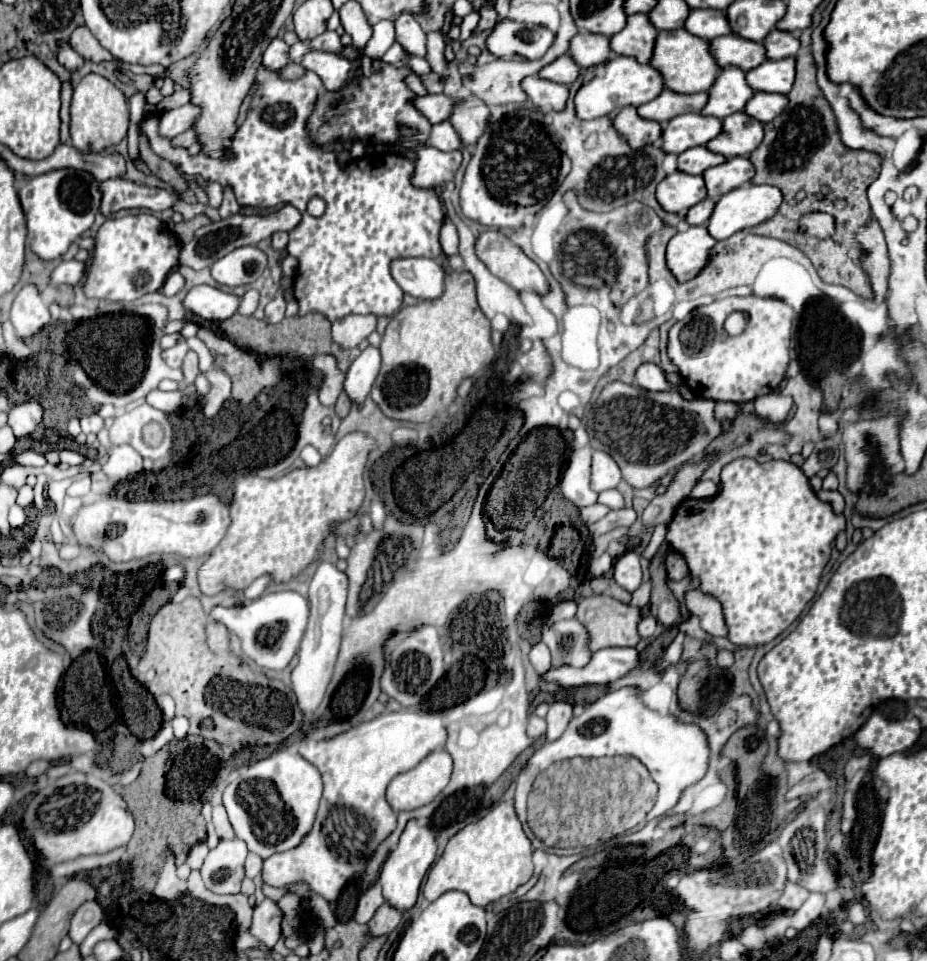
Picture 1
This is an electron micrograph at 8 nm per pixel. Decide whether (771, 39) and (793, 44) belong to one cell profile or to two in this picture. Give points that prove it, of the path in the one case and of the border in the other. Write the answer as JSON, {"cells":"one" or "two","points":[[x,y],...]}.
{"cells":"one","points":[[783,36]]}

